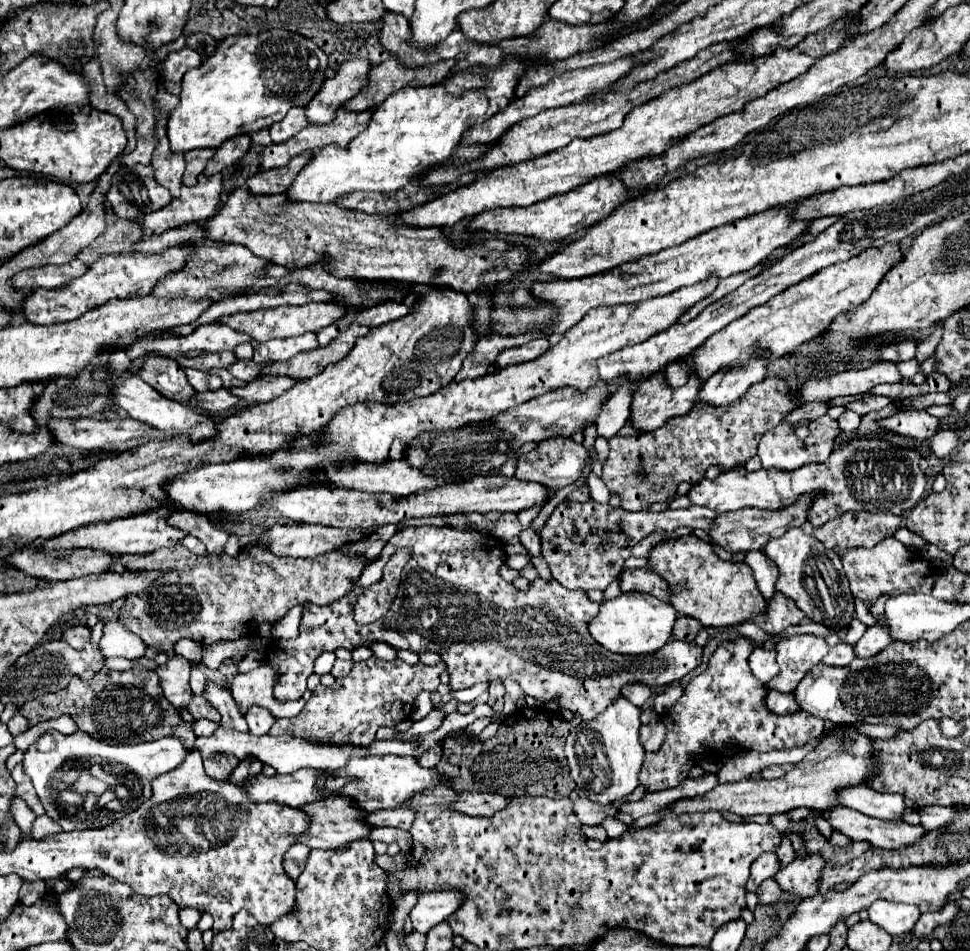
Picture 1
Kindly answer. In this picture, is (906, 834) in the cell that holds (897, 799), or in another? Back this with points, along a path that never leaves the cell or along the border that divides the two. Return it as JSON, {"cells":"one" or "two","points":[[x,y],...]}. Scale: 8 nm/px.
{"cells":"two","points":[[842,805],[847,808],[854,808],[871,818],[901,821]]}

